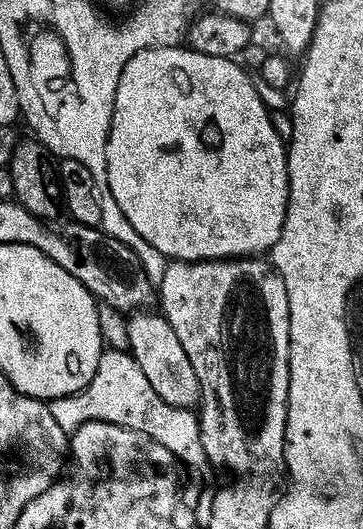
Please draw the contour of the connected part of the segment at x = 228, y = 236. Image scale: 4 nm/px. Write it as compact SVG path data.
M189 46L153 47L136 53L124 65L120 81L116 85L116 101L112 109L112 125L106 146L106 172L108 189L120 205L120 213L132 224L132 229L152 245L167 260L183 263L201 263L203 259L233 259L235 257L254 257L269 252L280 237L286 206L290 200L290 182L286 164L287 144L278 136L274 123L270 120L270 111L258 92L259 84L249 79L247 68L239 65L233 58L209 56L193 51Z

